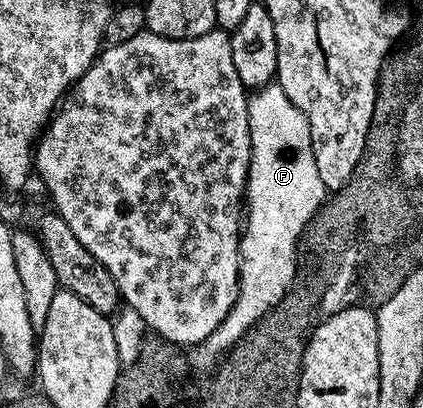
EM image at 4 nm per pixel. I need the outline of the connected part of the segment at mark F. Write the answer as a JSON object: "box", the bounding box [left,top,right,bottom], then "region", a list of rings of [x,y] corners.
{"box":[196,84,327,363],"region":[[[270,84],[261,87],[249,98],[249,131],[251,132],[251,160],[249,161],[249,182],[245,185],[247,199],[247,217],[243,222],[241,236],[241,279],[237,302],[231,312],[200,343],[196,351],[201,362],[216,363],[226,352],[233,349],[234,344],[263,317],[282,296],[289,291],[293,277],[297,271],[297,244],[305,226],[313,219],[315,212],[327,197],[323,180],[319,180],[319,168],[315,168],[313,159],[313,137],[309,131],[307,120],[291,100],[282,92],[280,86]]]}

